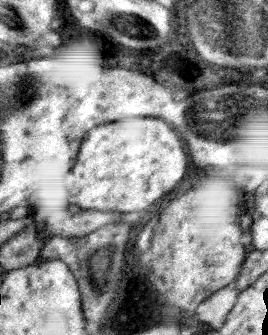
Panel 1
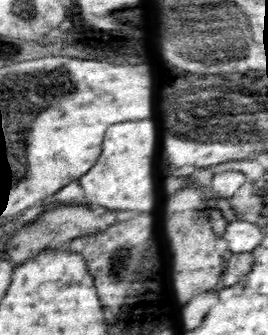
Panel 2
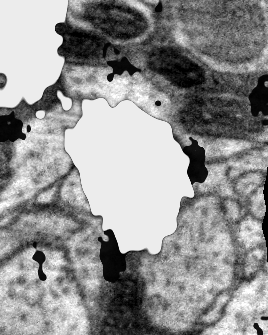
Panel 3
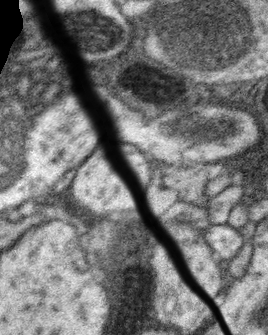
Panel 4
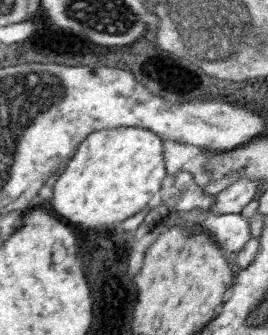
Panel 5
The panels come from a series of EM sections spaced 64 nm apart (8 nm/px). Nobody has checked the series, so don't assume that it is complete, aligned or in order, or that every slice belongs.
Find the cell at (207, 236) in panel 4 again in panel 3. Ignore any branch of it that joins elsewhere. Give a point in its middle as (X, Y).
(249, 233)

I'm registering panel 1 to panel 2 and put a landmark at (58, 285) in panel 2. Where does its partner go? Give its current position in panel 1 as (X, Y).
(43, 287)

